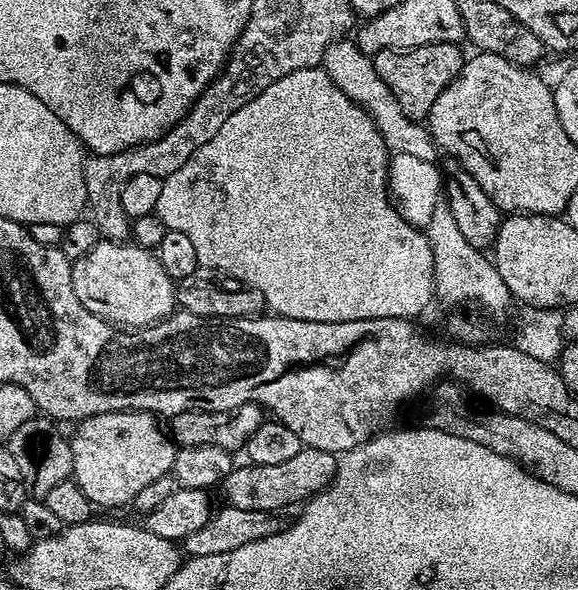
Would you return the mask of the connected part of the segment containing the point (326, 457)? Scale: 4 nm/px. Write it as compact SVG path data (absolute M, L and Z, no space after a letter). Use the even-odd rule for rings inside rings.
M305 446L300 450L300 454L295 454L290 461L277 464L277 466L260 466L249 462L243 465L243 468L241 466L231 468L220 485L221 491L226 491L225 503L229 507L240 510L275 514L281 513L283 511L281 508L286 508L289 504L301 505L317 496L323 488L334 481L338 471L335 453Z

